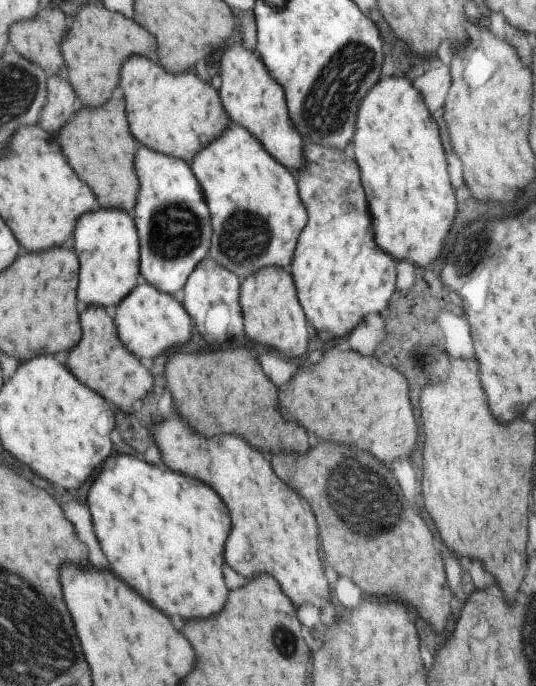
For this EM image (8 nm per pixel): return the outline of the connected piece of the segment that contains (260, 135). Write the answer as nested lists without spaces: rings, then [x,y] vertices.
[[[233,42],[225,50],[220,62],[220,100],[230,117],[230,123],[248,129],[263,148],[281,165],[300,172],[307,168],[302,136],[290,120],[284,89],[268,72],[260,58],[248,51],[240,42]]]

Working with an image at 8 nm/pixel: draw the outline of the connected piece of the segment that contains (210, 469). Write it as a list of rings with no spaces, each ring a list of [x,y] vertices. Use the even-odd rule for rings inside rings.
[[[174,408],[174,414],[174,419],[166,422],[160,420],[154,427],[155,443],[162,449],[166,468],[170,466],[170,469],[176,472],[200,478],[202,482],[210,484],[212,490],[226,504],[232,516],[232,530],[230,530],[230,536],[226,542],[226,554],[224,554],[226,564],[244,578],[258,576],[262,572],[276,576],[276,580],[284,584],[284,592],[288,592],[288,596],[292,596],[292,600],[296,600],[298,606],[312,604],[318,610],[326,608],[330,604],[330,590],[318,560],[318,526],[310,510],[310,504],[286,486],[286,483],[275,473],[274,466],[270,466],[270,460],[266,460],[260,452],[256,452],[256,449],[247,441],[240,440],[238,435],[216,436],[212,440],[206,440],[203,436],[199,436],[199,433],[192,432],[188,428],[186,422],[190,420],[180,418],[177,408]]]

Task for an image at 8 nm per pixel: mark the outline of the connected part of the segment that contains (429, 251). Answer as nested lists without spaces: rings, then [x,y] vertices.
[[[388,78],[382,80],[380,84],[376,84],[376,88],[372,88],[372,96],[368,96],[368,100],[364,100],[364,112],[360,112],[360,132],[356,132],[356,144],[354,146],[354,156],[356,156],[356,164],[360,164],[360,168],[364,168],[364,188],[368,188],[368,200],[372,200],[372,216],[376,216],[376,244],[380,244],[380,248],[388,254],[392,254],[394,260],[410,261],[413,265],[430,266],[440,258],[440,252],[444,248],[446,236],[452,228],[452,222],[456,218],[456,196],[454,196],[454,188],[450,186],[450,176],[448,176],[448,162],[444,156],[444,148],[440,142],[440,134],[438,134],[438,126],[436,122],[430,118],[420,92],[406,80],[406,78]]]

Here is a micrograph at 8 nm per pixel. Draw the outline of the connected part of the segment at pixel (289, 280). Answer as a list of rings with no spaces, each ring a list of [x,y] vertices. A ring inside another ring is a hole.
[[[266,267],[243,282],[240,300],[245,316],[244,332],[252,342],[298,358],[306,352],[310,332],[303,308],[299,303],[292,275],[288,270]]]

